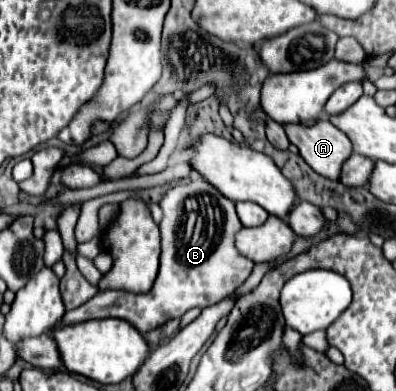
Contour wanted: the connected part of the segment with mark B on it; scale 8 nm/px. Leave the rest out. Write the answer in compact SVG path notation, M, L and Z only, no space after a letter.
M197 176L189 184L171 188L161 200L161 208L165 214L159 224L161 228L161 270L159 270L159 276L153 288L145 294L129 294L125 290L97 292L89 302L81 304L75 310L65 312L65 318L61 320L61 324L75 324L75 322L85 322L93 318L121 318L133 324L141 334L147 334L149 330L165 324L167 320L181 318L191 308L207 308L207 306L221 302L249 278L253 270L253 262L249 258L243 258L233 246L233 236L237 234L237 230L241 230L235 204L229 198L225 198L221 192L217 192L217 188L209 186L201 176Z

